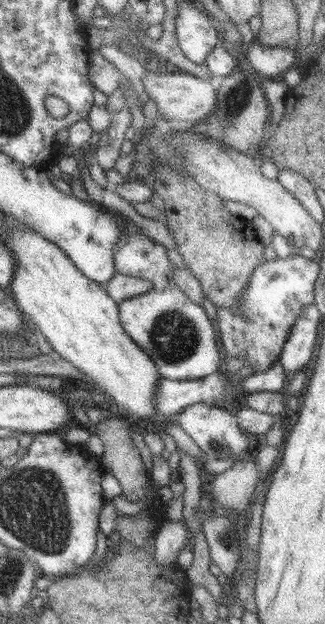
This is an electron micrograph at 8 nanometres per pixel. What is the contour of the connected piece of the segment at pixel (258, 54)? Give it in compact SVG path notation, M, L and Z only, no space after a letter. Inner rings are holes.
M255 42L250 43L244 50L251 69L258 78L270 79L292 65L294 49L287 47L262 46Z

